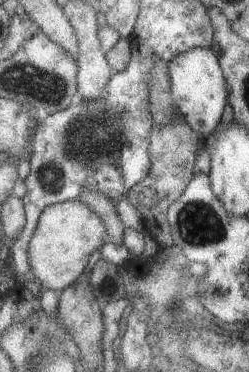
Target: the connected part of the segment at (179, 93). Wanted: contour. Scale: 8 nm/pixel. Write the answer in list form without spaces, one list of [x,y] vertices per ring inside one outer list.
[[[191,48],[174,56],[167,68],[170,90],[178,113],[201,139],[205,138],[218,126],[228,104],[226,80],[216,55],[209,48]]]

